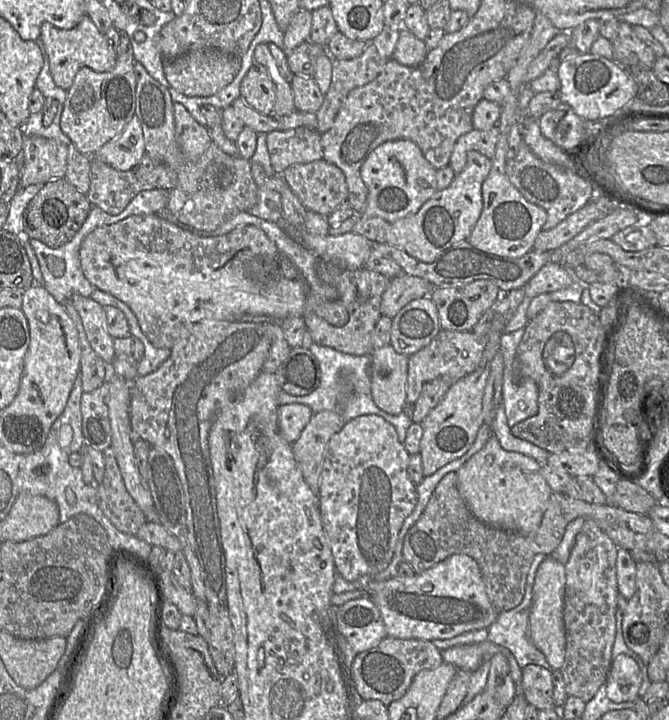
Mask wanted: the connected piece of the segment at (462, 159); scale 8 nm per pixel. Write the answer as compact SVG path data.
M496 125L489 130L472 129L459 137L453 147L449 163L455 174L459 174L464 169L470 150L476 150L492 160L498 138L499 129Z

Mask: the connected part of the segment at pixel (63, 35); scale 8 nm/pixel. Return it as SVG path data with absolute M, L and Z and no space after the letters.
M87 15L70 30L61 30L49 22L44 22L40 29L40 40L44 43L48 55L51 77L58 87L66 91L72 86L81 68L88 67L102 73L111 71L115 66L116 55L108 45L105 34L99 31Z

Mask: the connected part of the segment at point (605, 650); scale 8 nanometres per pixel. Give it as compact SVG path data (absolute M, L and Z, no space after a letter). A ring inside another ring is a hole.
M585 519L564 564L566 585L563 620L566 649L560 672L564 678L567 696L578 697L585 703L594 697L601 685L605 684L612 662L619 595L617 551L618 547L595 521Z

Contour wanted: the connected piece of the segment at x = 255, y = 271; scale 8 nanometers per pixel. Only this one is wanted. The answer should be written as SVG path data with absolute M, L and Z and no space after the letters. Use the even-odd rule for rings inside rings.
M155 214L131 216L117 223L98 227L84 238L79 250L81 268L85 277L97 290L111 294L129 306L135 314L142 332L157 348L171 349L187 326L191 326L193 323L201 320L242 321L241 319L246 319L249 315L265 315L272 320L278 321L290 317L303 317L304 319L308 286L297 268L278 250L276 244L269 239L262 229L248 225L234 229L225 235L215 237L200 237L192 231L197 230L184 224L176 225Z

